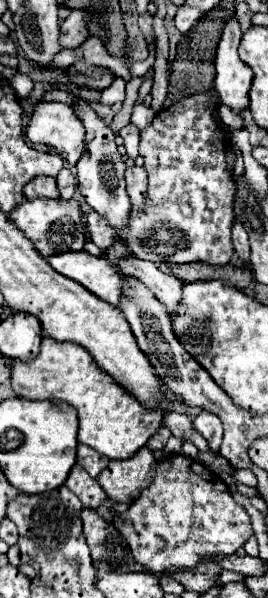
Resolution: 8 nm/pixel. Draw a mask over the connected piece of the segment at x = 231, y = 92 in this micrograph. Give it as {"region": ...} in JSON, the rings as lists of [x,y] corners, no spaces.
{"region":[[[232,18],[226,22],[222,30],[222,40],[216,52],[216,80],[214,90],[218,92],[224,106],[232,108],[234,114],[242,116],[244,110],[250,106],[250,84],[252,84],[252,70],[238,58],[238,44],[240,44],[242,32]]]}

